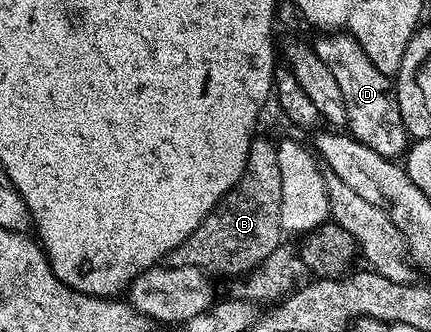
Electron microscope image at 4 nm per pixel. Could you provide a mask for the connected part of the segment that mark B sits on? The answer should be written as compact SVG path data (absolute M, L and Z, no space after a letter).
M256 137L250 142L250 152L240 181L210 210L208 217L168 256L172 267L201 267L207 272L223 271L242 277L258 267L283 242L280 201L282 178L280 157L275 140Z

